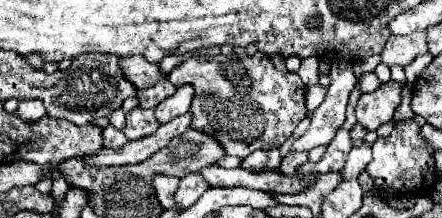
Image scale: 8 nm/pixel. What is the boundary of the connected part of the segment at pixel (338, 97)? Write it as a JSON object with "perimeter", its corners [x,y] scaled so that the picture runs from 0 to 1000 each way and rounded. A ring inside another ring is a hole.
{"perimeter":[[[762,271],[749,289],[749,390],[740,408],[735,463],[704,518],[704,573],[686,628],[676,628],[658,693],[704,693],[722,665],[744,665],[744,647],[758,628],[762,592],[781,555],[781,491],[790,427],[803,408],[803,344],[790,280]]]}

